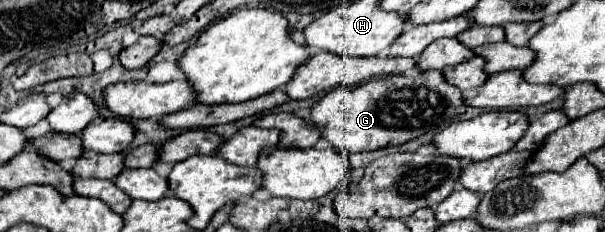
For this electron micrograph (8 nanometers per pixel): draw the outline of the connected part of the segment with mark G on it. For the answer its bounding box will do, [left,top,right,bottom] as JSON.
[309,70,465,152]

